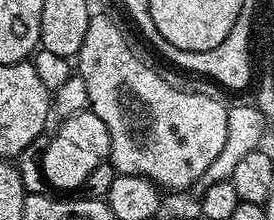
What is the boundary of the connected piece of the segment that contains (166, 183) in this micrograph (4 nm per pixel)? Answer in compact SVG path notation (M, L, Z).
M91 16L88 34L84 34L84 46L80 46L76 57L77 75L82 76L88 86L89 111L94 112L104 126L108 126L109 163L114 165L115 173L143 176L167 193L182 193L197 182L221 153L228 135L227 105L222 105L216 97L206 92L185 92L169 84L156 69L149 68L130 49L125 34L118 29L117 22L111 16Z

